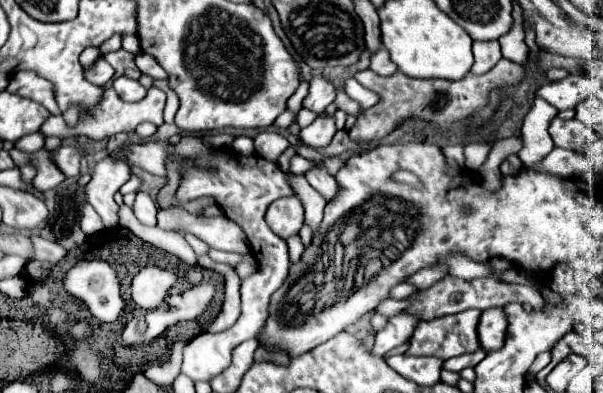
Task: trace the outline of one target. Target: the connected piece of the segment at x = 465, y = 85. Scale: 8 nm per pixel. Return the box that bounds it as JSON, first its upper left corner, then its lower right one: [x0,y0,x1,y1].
[350,58,524,142]

